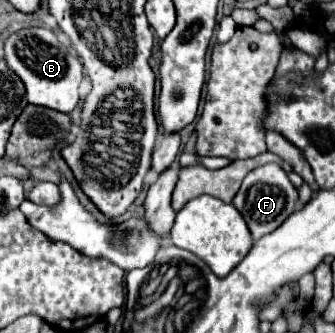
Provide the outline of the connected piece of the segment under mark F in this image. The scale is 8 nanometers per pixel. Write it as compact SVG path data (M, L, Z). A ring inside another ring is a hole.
M264 164L260 168L252 170L244 178L244 182L242 182L238 194L234 196L232 204L244 216L244 220L246 220L250 232L252 232L252 238L258 240L264 234L270 234L272 230L276 230L298 208L298 190L290 182L288 174L280 168L280 164Z

